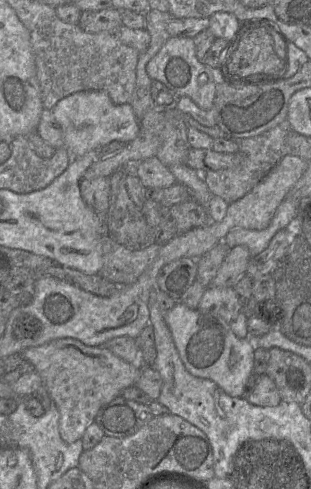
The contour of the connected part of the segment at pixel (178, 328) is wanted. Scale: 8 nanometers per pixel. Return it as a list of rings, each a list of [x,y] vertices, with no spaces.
[[[180,301],[173,309],[164,311],[163,316],[186,369],[196,377],[215,382],[227,395],[241,398],[253,373],[253,339],[238,338],[221,317],[190,309]]]

